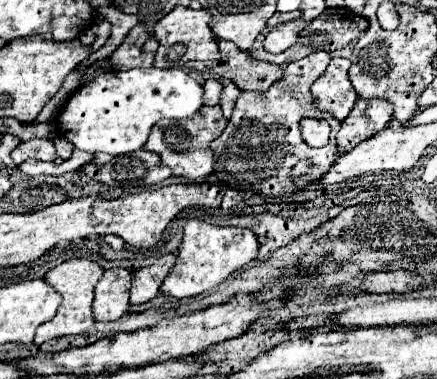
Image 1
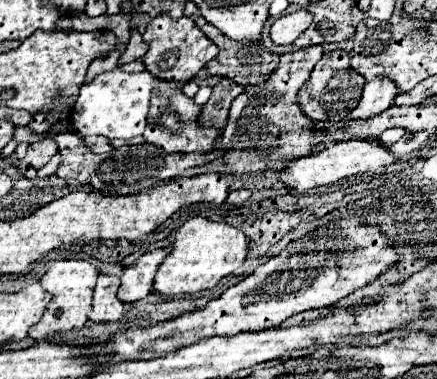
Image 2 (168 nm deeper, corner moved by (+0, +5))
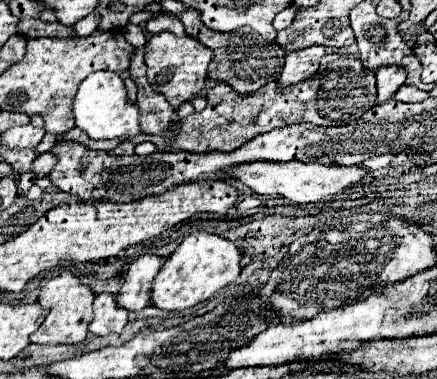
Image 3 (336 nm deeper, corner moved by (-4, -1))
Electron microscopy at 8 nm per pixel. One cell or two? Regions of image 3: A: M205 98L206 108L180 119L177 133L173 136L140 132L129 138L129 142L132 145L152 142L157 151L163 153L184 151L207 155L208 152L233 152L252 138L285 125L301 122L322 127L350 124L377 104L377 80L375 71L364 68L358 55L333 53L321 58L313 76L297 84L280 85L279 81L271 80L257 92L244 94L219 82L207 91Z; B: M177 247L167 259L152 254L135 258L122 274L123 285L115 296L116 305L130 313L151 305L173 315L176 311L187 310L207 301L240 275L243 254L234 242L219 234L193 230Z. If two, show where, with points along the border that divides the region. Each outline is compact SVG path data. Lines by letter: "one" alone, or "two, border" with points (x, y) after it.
A: one
B: two, border (165, 259), (151, 282), (149, 298), (151, 304)

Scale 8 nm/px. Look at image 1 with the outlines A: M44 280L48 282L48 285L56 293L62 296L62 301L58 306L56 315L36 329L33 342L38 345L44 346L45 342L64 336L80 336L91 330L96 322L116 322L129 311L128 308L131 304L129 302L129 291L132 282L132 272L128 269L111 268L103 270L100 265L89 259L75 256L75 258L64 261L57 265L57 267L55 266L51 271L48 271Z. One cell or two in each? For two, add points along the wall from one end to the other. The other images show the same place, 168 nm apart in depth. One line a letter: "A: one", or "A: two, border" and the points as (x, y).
A: two, border (104, 270), (94, 288), (92, 314), (96, 321)

